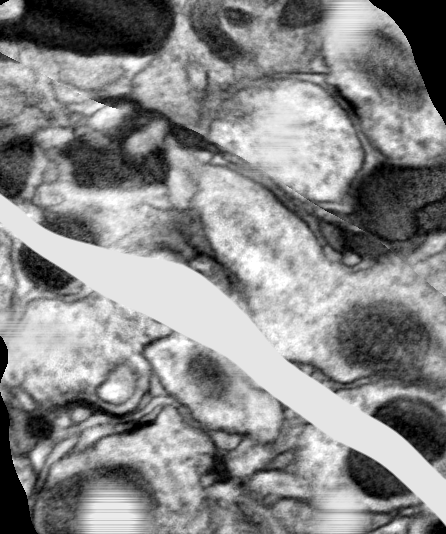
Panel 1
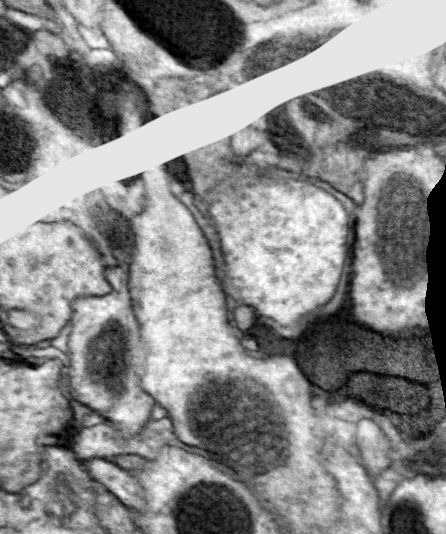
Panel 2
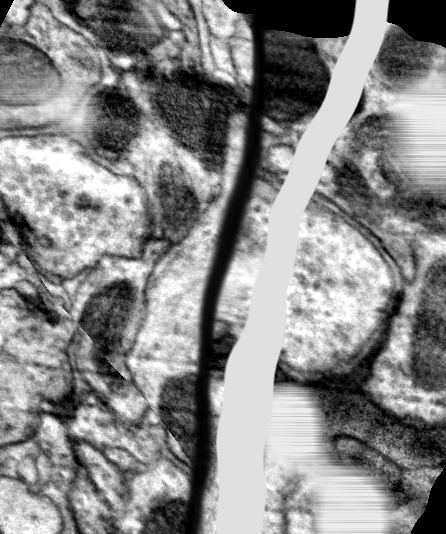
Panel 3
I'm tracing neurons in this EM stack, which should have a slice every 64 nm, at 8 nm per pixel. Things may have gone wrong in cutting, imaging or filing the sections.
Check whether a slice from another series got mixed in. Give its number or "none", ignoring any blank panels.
none

